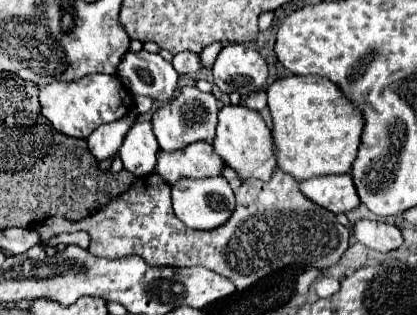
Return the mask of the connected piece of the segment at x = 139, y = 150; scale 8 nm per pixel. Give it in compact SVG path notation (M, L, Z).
M137 121L125 135L125 141L119 149L123 167L137 177L149 175L153 171L153 165L157 163L157 153L159 145L153 135L151 123L147 121Z

